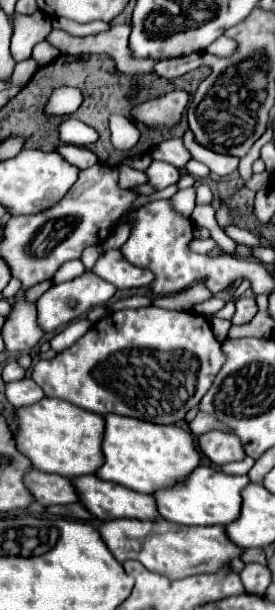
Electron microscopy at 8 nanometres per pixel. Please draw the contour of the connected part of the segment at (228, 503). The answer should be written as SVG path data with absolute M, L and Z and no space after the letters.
M201 466L197 468L185 486L175 486L171 490L161 490L155 494L159 514L169 520L183 526L213 526L213 524L231 524L241 514L241 490L249 484L247 476L233 476L225 474L219 468Z

